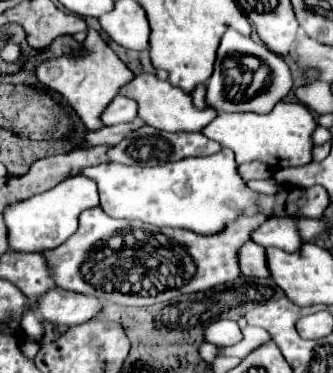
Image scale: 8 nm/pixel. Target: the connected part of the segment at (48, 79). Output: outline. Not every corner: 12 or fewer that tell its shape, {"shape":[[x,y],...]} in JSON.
{"shape":[[90,28],[78,56],[36,66],[88,130],[134,72]]}

